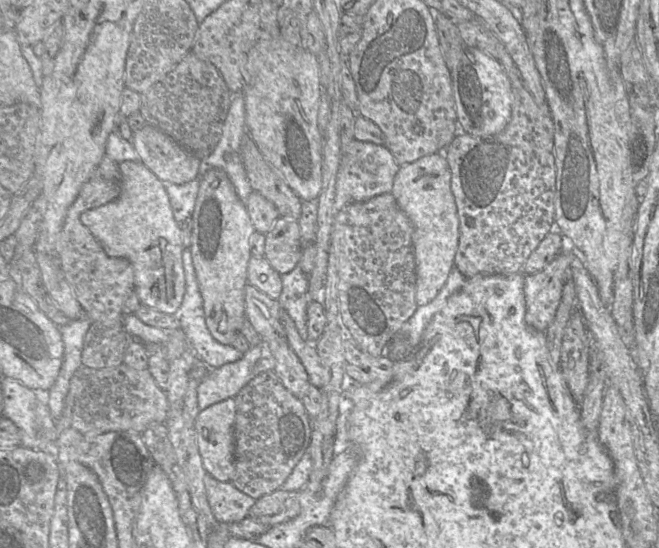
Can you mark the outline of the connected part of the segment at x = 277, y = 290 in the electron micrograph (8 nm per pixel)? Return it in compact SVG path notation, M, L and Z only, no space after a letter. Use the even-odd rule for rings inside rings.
M250 257L247 283L255 286L272 299L279 299L282 292L282 277L265 257Z

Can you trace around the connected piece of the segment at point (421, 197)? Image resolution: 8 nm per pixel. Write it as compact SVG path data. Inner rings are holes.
M429 154L400 166L391 193L413 225L415 298L417 305L422 306L432 301L445 284L454 266L459 242L459 218L451 191L451 169L444 154Z

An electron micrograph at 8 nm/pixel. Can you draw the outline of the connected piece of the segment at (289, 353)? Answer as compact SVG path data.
M288 342L269 343L269 350L276 361L274 372L284 387L300 400L310 384L307 372Z

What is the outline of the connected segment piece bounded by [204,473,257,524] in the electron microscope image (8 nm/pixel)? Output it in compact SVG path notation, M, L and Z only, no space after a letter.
M206 473L207 498L218 523L232 524L246 518L256 499L238 490L231 482L222 482Z

